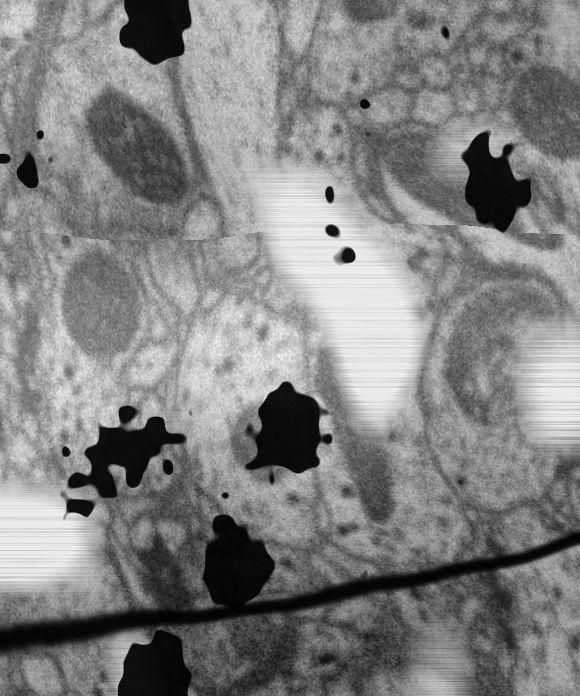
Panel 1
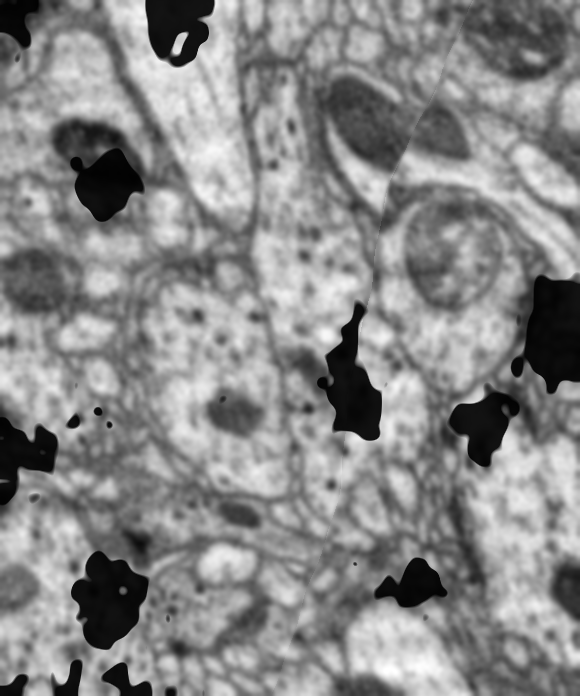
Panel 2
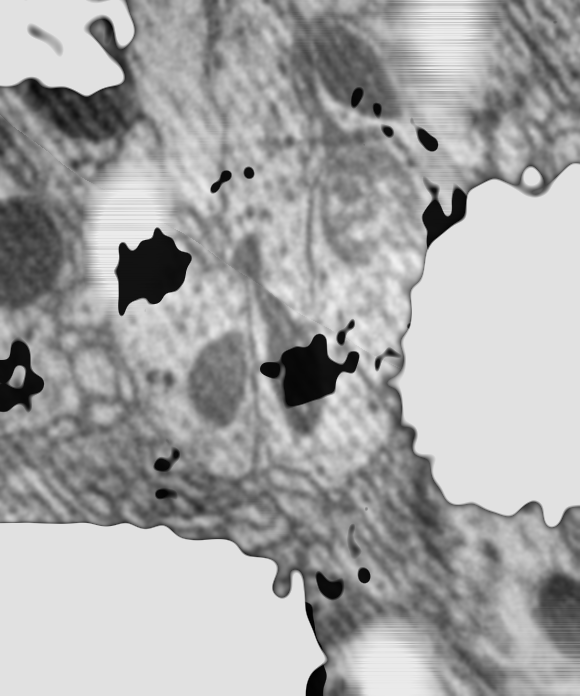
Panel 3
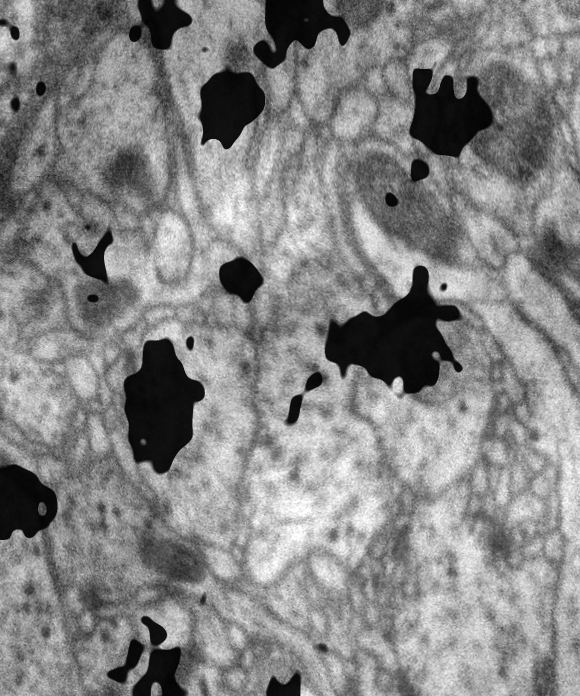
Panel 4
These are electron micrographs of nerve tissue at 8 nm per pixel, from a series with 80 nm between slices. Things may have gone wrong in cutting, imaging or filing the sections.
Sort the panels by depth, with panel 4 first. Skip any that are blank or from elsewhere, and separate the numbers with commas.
4, 2, 1, 3

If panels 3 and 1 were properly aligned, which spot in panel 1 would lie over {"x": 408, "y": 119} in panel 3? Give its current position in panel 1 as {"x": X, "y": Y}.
{"x": 566, "y": 243}

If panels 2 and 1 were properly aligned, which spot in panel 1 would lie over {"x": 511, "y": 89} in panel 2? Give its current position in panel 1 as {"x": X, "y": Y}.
{"x": 554, "y": 172}

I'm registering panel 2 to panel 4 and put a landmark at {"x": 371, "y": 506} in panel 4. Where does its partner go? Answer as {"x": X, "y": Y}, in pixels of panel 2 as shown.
{"x": 412, "y": 403}

